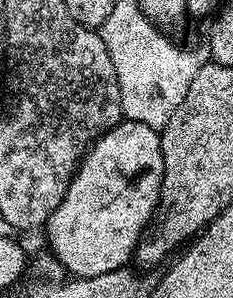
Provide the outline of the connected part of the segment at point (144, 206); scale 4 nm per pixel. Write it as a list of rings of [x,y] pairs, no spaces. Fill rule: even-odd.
[[[121,121],[94,143],[93,149],[73,175],[73,181],[70,182],[59,208],[55,208],[48,220],[48,247],[62,267],[66,271],[70,270],[73,278],[94,278],[103,276],[103,272],[122,269],[128,263],[125,261],[134,257],[137,242],[154,221],[157,203],[161,200],[162,184],[163,152],[160,133],[147,124]]]

